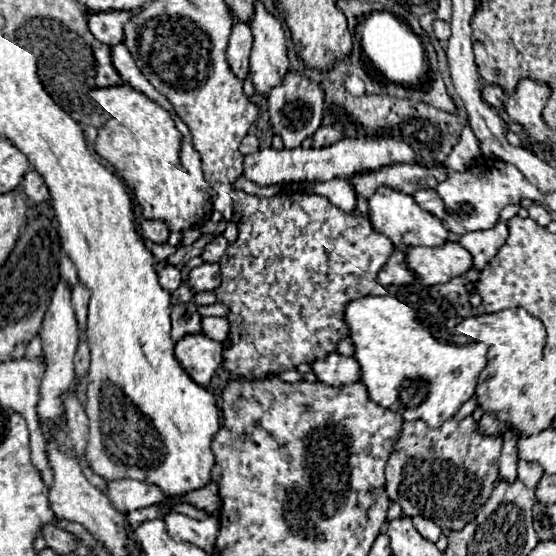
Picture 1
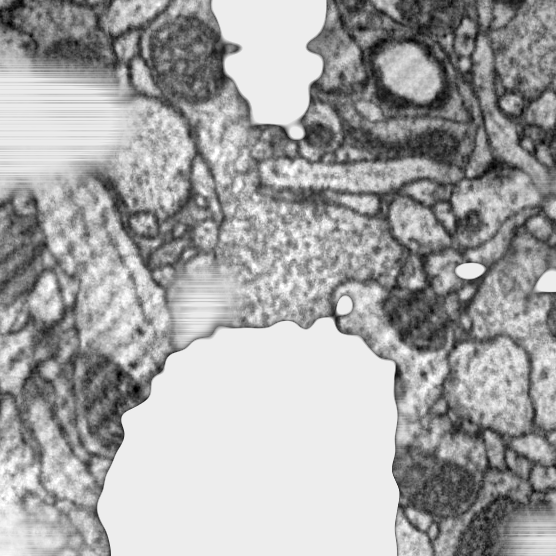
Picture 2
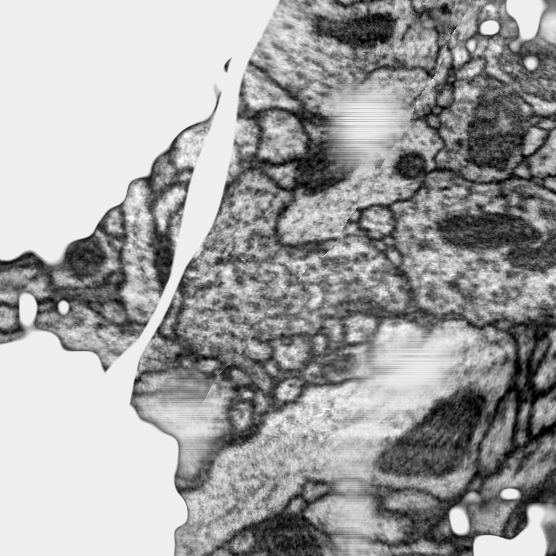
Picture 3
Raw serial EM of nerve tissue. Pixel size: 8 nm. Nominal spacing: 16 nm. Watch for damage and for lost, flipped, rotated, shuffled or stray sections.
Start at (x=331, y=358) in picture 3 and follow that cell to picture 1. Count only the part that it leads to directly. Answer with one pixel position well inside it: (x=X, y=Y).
(x=186, y=320)

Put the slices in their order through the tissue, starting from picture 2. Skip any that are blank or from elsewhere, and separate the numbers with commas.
2, 1, 3

